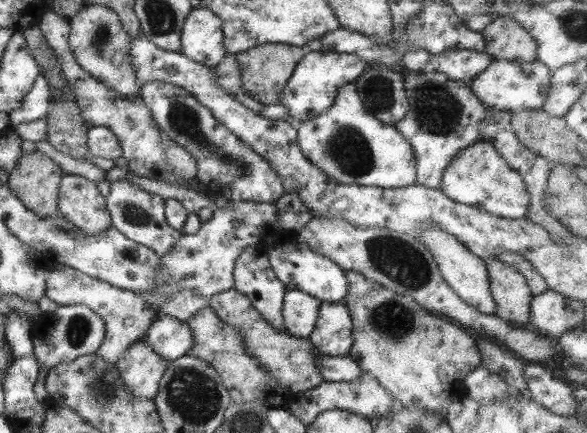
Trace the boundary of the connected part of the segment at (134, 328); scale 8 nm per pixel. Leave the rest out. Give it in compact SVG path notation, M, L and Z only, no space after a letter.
M57 262L49 271L45 296L54 300L58 306L87 306L91 315L99 316L105 321L105 339L101 342L96 354L97 357L109 364L116 364L128 348L143 340L149 326L153 322L157 322L157 318L160 316L160 313L147 307L147 303L141 295L130 290L121 290L108 282L87 276L83 272Z

